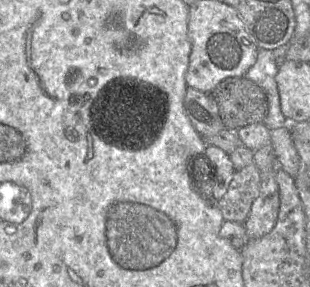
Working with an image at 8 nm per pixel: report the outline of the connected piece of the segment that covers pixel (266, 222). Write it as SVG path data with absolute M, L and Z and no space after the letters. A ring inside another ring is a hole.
M272 169L268 175L261 177L259 194L253 201L250 213L243 223L247 241L265 236L276 223L280 197L275 173L276 169Z

